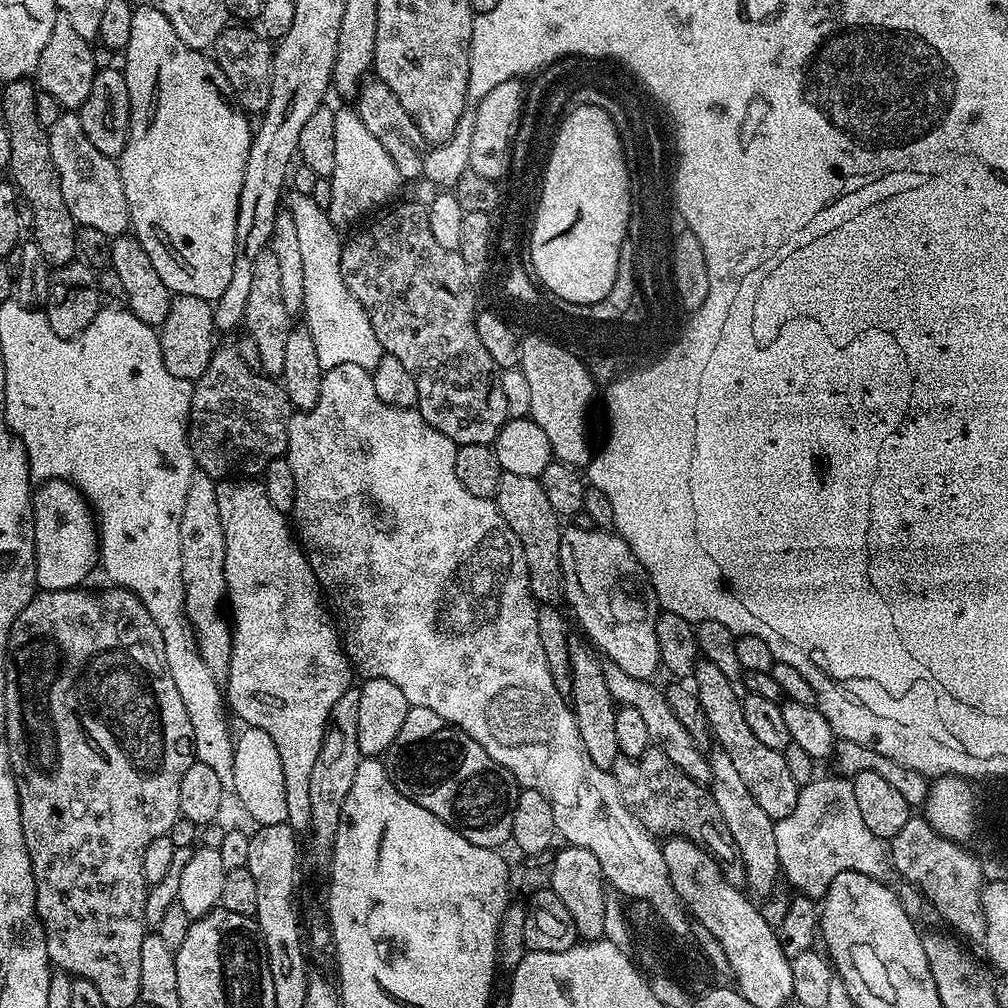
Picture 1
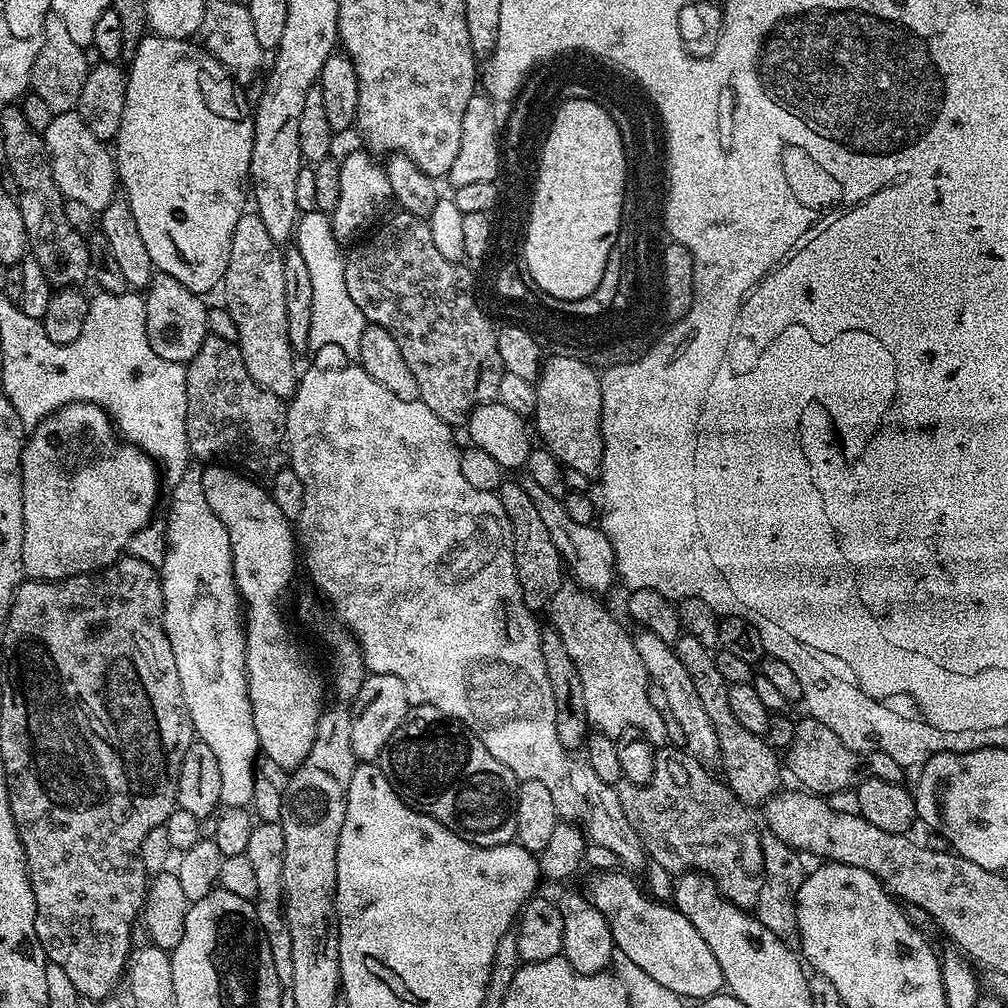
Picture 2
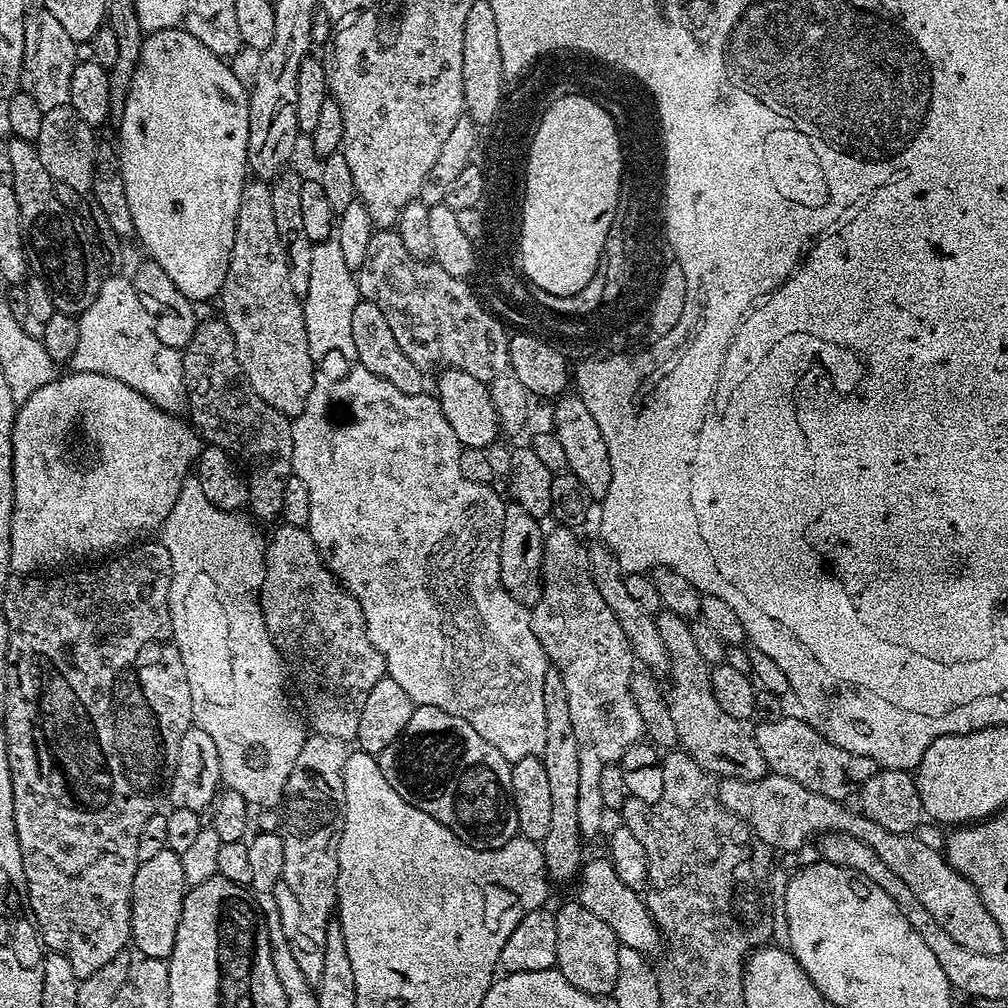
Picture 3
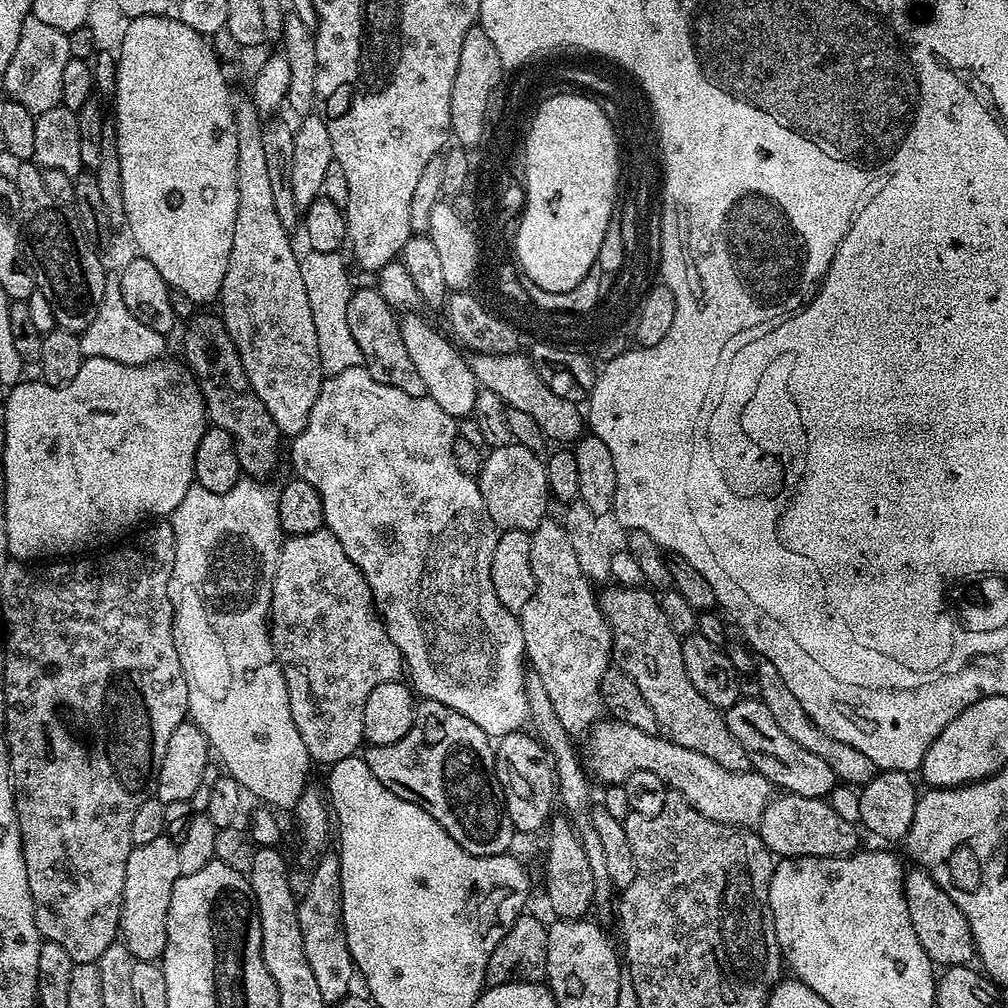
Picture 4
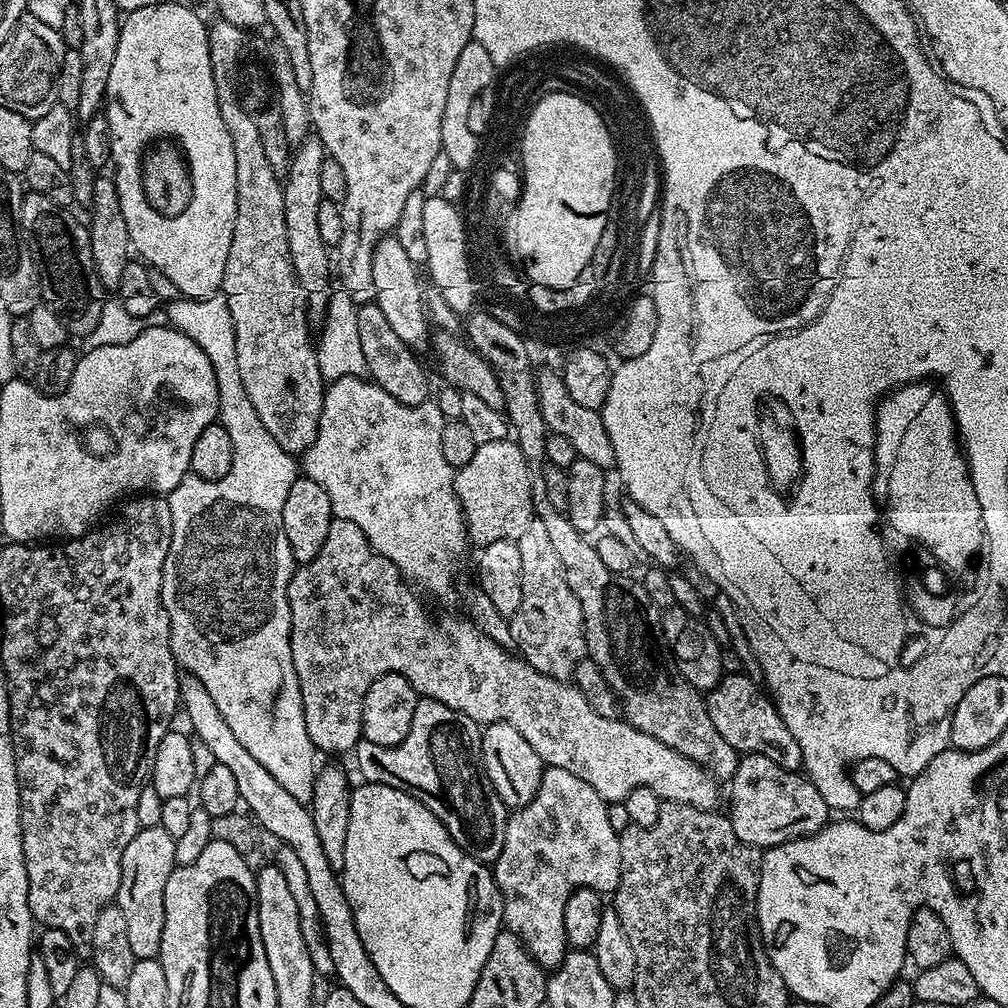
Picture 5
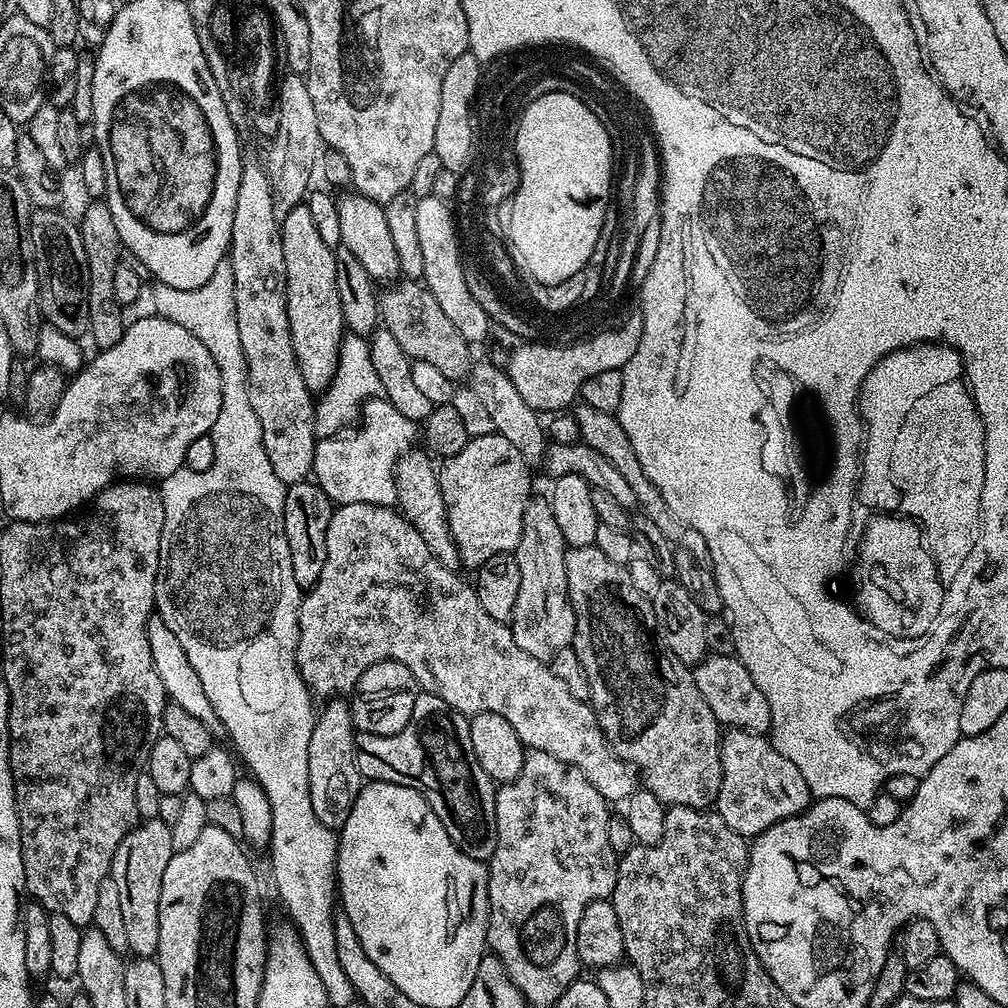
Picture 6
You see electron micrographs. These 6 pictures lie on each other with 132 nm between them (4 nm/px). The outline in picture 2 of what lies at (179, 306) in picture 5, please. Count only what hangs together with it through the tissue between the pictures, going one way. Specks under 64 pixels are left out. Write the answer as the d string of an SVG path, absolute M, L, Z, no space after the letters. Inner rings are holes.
M189 466L172 492L172 505L168 508L166 523L164 563L158 568L164 595L164 629L174 650L174 662L178 662L178 678L182 682L182 694L186 698L193 733L206 742L206 746L210 746L218 758L218 770L222 774L220 803L224 808L242 808L253 803L252 795L258 779L256 756L258 760L260 743L248 697L246 616L242 611L242 599L232 569L232 543L226 526L218 514L210 510L210 502L206 502L199 467Z

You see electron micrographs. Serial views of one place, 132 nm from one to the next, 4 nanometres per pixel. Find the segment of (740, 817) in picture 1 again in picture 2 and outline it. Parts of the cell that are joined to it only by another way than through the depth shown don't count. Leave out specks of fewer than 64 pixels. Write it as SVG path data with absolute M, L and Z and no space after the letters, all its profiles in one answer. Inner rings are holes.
M643 630L637 631L634 639L638 658L642 658L642 666L646 666L646 674L649 681L657 684L665 694L666 706L670 714L674 714L674 722L682 726L684 735L683 747L693 756L699 764L714 766L720 764L720 739L714 722L710 722L710 714L706 714L706 705L694 690L694 678L686 666L676 657L676 649L673 645L662 642L658 634L650 634ZM638 633L638 634L637 634Z

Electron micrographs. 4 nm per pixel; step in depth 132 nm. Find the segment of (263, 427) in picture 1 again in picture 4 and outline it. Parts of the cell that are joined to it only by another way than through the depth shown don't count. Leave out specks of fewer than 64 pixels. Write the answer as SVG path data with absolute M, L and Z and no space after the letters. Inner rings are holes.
M212 310L201 311L204 313L194 317L184 328L183 363L200 387L209 425L230 434L241 473L254 480L267 481L267 476L280 460L280 431L278 426L274 426L274 418L270 418L270 410L262 406L262 398L254 394L250 378L246 378L246 370L230 338L230 330L226 330L223 319L215 311L208 311Z

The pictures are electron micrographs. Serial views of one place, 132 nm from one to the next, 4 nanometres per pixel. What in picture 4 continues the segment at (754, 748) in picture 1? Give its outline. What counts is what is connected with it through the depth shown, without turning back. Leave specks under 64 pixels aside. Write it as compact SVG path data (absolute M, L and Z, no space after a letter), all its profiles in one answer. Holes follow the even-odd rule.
M644 586L608 587L612 588L599 593L598 603L610 626L612 660L615 667L630 674L630 678L634 678L634 683L638 685L638 690L642 690L650 710L654 710L654 718L658 718L664 739L672 740L678 746L686 746L686 750L706 754L706 758L718 762L718 766L726 770L749 771L752 768L750 758L746 750L742 750L742 742L730 734L724 721L724 712L710 706L710 702L706 702L706 698L694 690L690 678L686 678L681 637L670 630L670 622L666 622L666 614L662 614L659 599Z

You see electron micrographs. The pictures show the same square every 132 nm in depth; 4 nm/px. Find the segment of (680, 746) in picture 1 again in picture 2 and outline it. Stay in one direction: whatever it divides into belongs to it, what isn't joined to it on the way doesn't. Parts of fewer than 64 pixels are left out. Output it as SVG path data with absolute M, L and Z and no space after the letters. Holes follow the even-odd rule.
M575 582L561 583L550 605L551 627L558 630L566 651L578 666L578 678L582 678L582 698L586 698L586 714L589 725L607 736L618 737L626 729L636 728L652 744L669 743L664 713L650 702L646 666L638 658L635 639L604 609L599 595L586 592Z

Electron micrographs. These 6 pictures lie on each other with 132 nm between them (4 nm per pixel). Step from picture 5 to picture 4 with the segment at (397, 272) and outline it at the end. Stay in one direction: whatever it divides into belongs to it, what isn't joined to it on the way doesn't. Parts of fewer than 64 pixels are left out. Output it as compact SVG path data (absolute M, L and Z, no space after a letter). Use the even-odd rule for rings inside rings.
M416 314L405 315L408 317L400 320L402 342L422 382L426 382L428 399L438 402L438 406L442 406L442 410L454 418L471 417L478 385L468 365L468 356L443 331L440 333L438 329L432 328L430 321L412 315Z

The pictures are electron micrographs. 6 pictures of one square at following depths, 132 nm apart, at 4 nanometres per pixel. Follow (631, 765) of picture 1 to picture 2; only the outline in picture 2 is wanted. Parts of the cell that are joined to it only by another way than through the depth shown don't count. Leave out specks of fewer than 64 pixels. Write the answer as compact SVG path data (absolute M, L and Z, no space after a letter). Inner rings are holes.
M664 746L656 753L654 778L648 784L635 784L621 779L615 785L622 802L625 818L634 826L638 838L644 843L644 851L651 859L658 861L667 872L702 872L710 877L716 888L732 904L745 910L755 909L759 890L763 884L763 856L760 832L748 817L749 809L740 803L727 783L715 780L709 769L699 764L683 747Z

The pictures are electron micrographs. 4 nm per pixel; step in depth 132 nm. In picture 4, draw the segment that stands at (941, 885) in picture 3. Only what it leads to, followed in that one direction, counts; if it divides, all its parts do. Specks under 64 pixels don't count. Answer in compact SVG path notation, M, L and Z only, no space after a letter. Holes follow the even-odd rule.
M604 718L591 729L591 736L592 761L587 762L586 768L593 777L596 775L601 780L601 785L623 785L624 779L634 770L650 770L650 774L658 774L658 778L662 778L662 782L667 784L671 791L678 793L690 806L694 806L694 810L698 810L698 814L702 814L714 822L734 824L738 828L749 830L755 829L759 825L768 801L773 799L774 785L761 772L726 770L722 766L718 766L718 762L706 758L706 754L686 750L686 746L678 746L674 741L664 739L663 735L646 734L634 726L621 724L619 720ZM912 866L904 874L904 897L910 910L910 926L914 926L914 935L922 945L922 950L932 959L933 965L951 966L954 964L971 965L976 956L974 934L966 914L954 906L954 898L934 882L934 878L925 868Z

